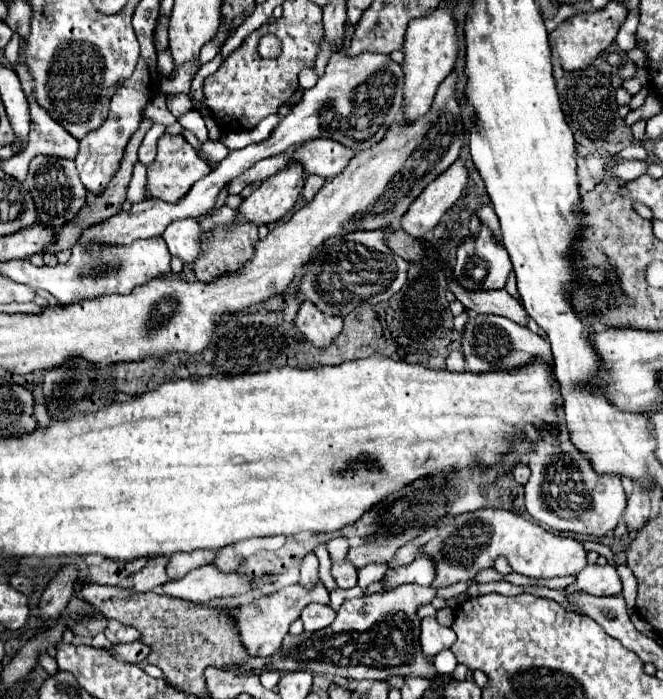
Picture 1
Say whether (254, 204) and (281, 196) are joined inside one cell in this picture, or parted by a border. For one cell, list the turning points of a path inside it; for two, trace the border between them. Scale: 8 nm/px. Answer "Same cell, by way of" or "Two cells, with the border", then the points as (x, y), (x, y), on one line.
Same cell, by way of (268, 202)

